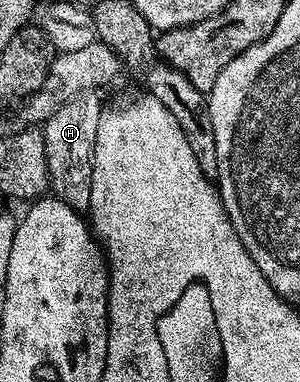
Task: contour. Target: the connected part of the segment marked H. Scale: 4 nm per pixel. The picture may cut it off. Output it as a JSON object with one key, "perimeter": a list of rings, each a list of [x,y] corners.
{"perimeter":[[[94,90],[76,93],[66,104],[56,109],[42,126],[49,187],[55,197],[81,212],[87,211],[90,204],[92,150],[104,107],[103,101],[100,102],[100,96]]]}

